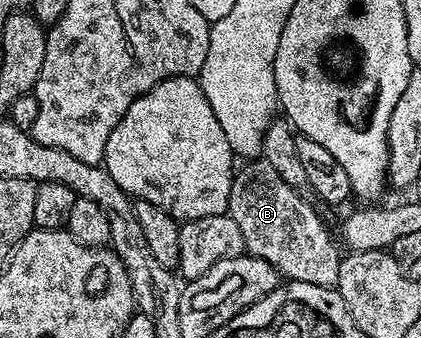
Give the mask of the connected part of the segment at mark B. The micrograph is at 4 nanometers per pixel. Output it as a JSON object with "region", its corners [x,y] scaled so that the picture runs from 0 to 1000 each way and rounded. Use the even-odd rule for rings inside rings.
{"region":[[[625,470],[575,488],[582,491],[561,503],[553,530],[539,636],[568,660],[584,740],[634,766],[686,831],[798,846],[815,760],[800,751],[800,725],[772,680],[760,636]]]}

